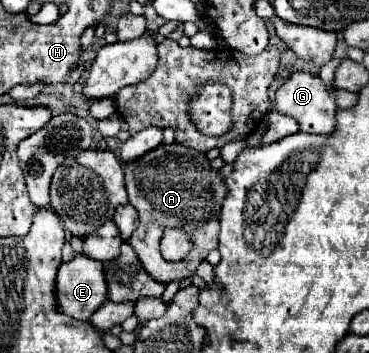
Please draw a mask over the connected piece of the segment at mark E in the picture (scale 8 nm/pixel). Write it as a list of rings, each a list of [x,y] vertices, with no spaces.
[[[78,254],[74,260],[62,264],[56,276],[56,300],[58,300],[58,312],[76,320],[88,320],[106,302],[106,280],[102,262]]]

